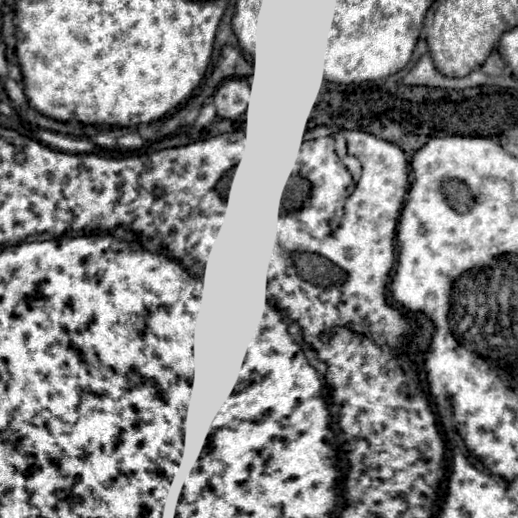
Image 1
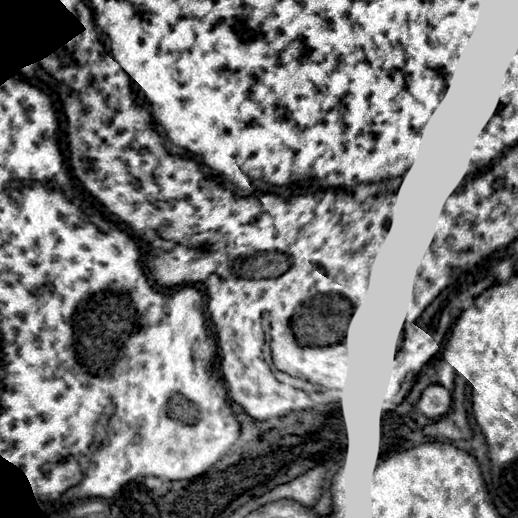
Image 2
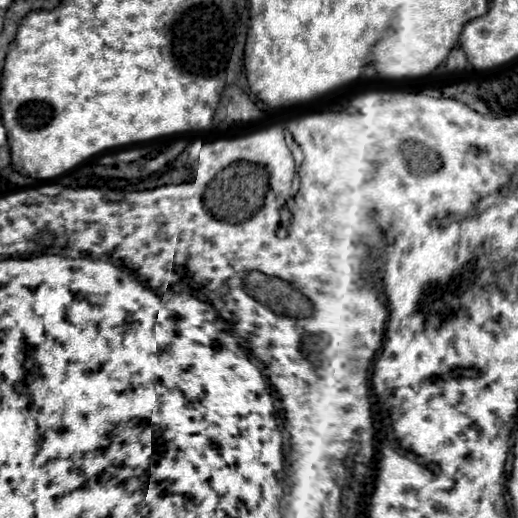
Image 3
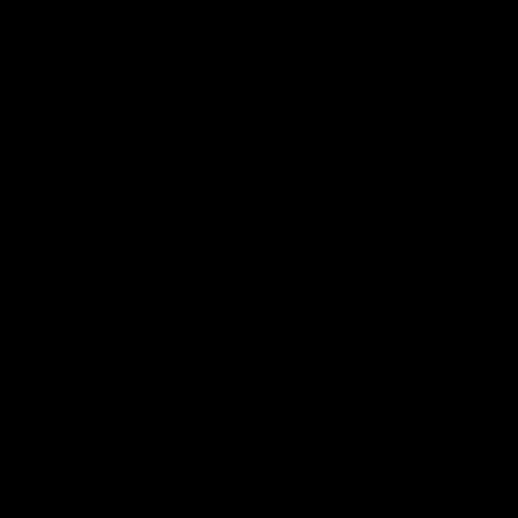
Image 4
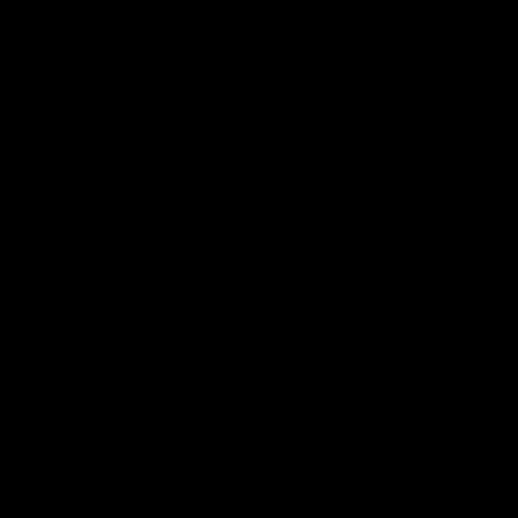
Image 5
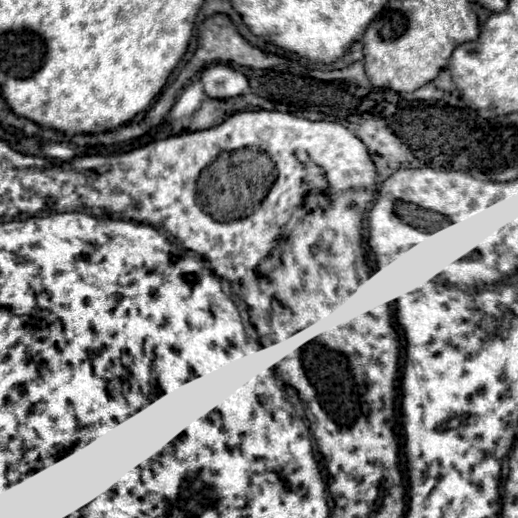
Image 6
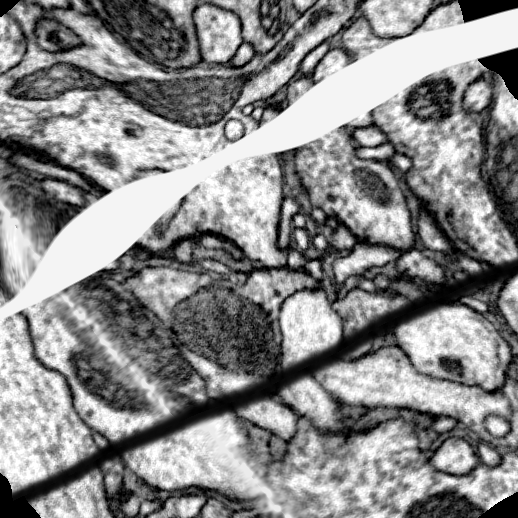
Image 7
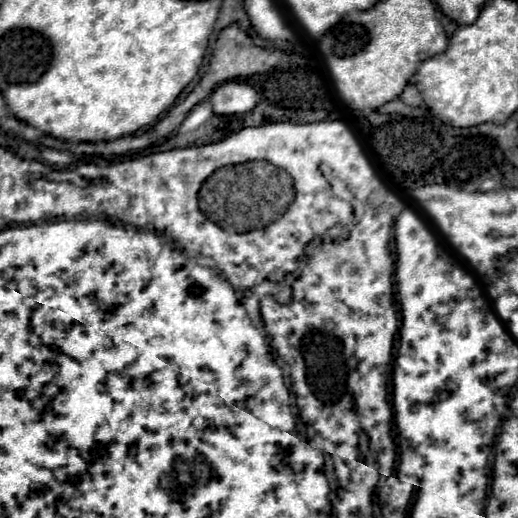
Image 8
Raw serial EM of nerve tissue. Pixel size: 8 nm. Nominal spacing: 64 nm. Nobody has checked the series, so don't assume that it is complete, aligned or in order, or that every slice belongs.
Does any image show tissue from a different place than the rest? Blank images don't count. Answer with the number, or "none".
7

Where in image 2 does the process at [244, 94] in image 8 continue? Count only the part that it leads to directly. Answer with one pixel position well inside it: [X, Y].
[434, 401]

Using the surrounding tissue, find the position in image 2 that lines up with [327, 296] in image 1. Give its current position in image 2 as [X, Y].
[266, 248]

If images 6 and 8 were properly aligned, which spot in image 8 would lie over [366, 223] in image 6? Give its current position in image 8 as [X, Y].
[390, 228]

